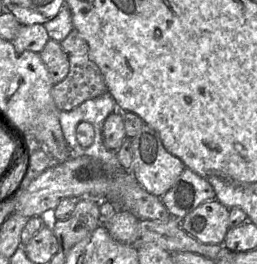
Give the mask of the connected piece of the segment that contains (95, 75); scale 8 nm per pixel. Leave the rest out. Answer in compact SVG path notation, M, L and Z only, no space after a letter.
M73 28L68 36L60 42L60 46L68 57L69 72L61 82L52 87L51 95L59 111L70 111L84 101L106 93L107 86L98 66L90 58L87 43L77 30Z

